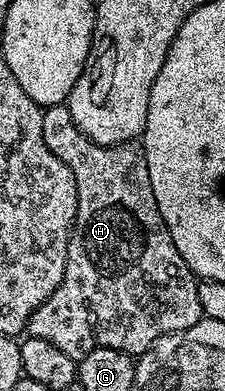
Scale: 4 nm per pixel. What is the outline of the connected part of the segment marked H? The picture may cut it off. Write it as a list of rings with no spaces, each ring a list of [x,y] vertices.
[[[68,104],[50,105],[43,112],[43,141],[51,147],[51,155],[63,159],[75,179],[77,188],[77,211],[73,215],[73,231],[69,235],[67,247],[67,267],[60,287],[29,316],[27,333],[30,337],[47,339],[47,343],[55,343],[59,351],[71,355],[75,359],[86,357],[96,349],[120,349],[122,353],[140,355],[149,346],[154,345],[161,337],[168,333],[178,333],[187,327],[195,327],[195,323],[203,320],[203,314],[197,294],[198,278],[189,270],[189,264],[179,255],[175,243],[171,239],[171,231],[167,231],[167,223],[163,223],[159,207],[155,203],[155,193],[151,191],[151,175],[147,175],[147,161],[145,150],[140,144],[126,143],[124,145],[96,145],[79,127],[75,127],[75,119],[71,119]]]

